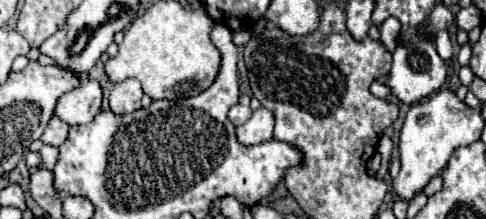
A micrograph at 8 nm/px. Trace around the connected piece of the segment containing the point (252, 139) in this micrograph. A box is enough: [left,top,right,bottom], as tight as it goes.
[236,106,276,146]

